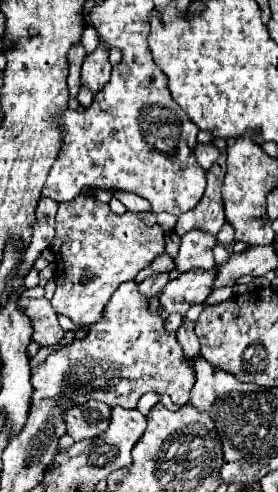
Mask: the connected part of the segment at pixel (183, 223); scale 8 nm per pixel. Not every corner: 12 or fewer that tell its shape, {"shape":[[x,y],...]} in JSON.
{"shape":[[226,151],[208,169],[200,203],[178,217],[182,237],[190,229],[218,235],[224,225],[220,197],[226,175]]}

